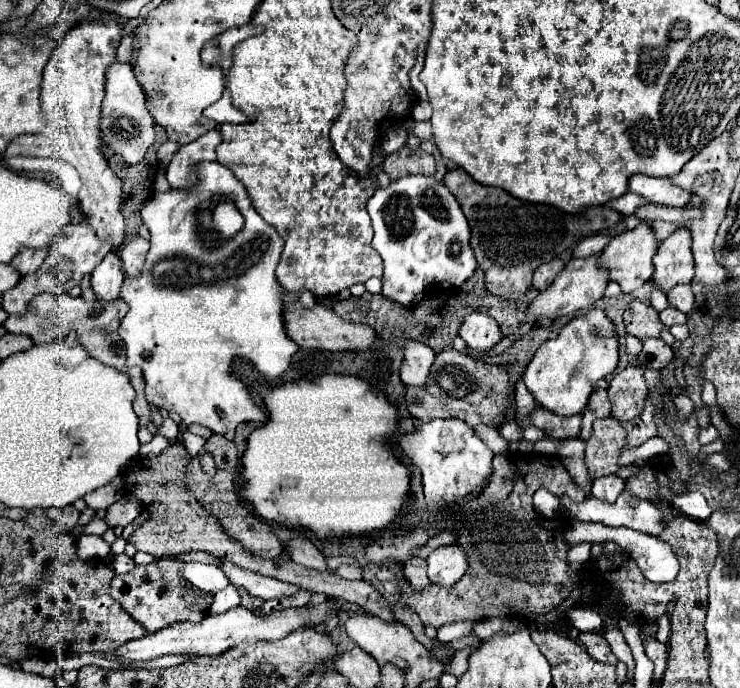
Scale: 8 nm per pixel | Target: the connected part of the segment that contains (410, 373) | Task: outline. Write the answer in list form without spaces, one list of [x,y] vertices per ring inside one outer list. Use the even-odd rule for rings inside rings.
[[[403,339],[401,381],[405,385],[423,385],[433,365],[433,359],[435,359],[435,353],[425,343]]]

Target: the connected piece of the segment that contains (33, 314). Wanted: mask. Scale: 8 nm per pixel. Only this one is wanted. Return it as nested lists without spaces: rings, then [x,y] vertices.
[[[39,293],[29,305],[27,311],[23,315],[9,315],[3,323],[3,327],[9,333],[23,333],[29,335],[35,343],[49,343],[49,341],[57,341],[57,339],[65,339],[63,335],[67,335],[69,331],[75,331],[77,341],[89,351],[91,357],[99,359],[103,365],[111,365],[117,371],[125,373],[129,377],[129,383],[135,387],[137,397],[133,401],[133,409],[139,417],[143,417],[143,403],[147,403],[145,399],[145,381],[143,381],[143,373],[137,367],[127,367],[125,363],[125,347],[123,341],[119,341],[117,329],[121,319],[125,317],[125,313],[129,311],[125,301],[117,301],[117,303],[103,303],[103,299],[95,299],[93,303],[83,301],[81,297],[71,297],[69,293],[63,295],[51,295],[51,293]]]

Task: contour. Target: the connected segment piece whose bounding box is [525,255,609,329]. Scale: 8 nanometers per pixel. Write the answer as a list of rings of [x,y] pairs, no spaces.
[[[597,255],[587,257],[587,259],[571,259],[565,269],[555,277],[555,283],[551,287],[547,287],[545,291],[541,291],[525,309],[525,315],[529,317],[533,329],[539,329],[539,319],[541,317],[549,317],[549,319],[557,319],[561,315],[569,315],[575,313],[579,309],[587,309],[591,307],[595,301],[599,301],[603,297],[605,285],[607,285],[607,275],[599,269],[599,263],[595,261]]]

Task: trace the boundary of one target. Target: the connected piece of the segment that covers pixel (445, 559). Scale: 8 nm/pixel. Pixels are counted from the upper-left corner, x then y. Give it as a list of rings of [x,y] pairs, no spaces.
[[[445,545],[429,553],[427,557],[427,577],[433,585],[453,587],[467,571],[465,553],[455,545]]]

